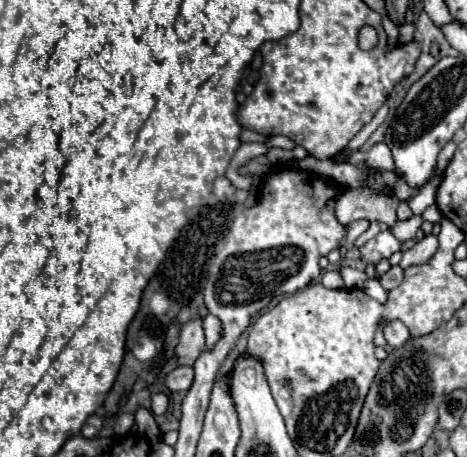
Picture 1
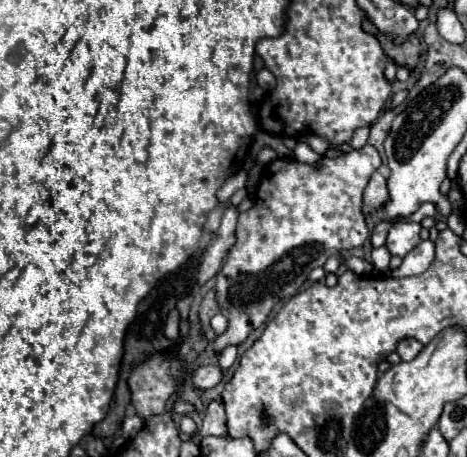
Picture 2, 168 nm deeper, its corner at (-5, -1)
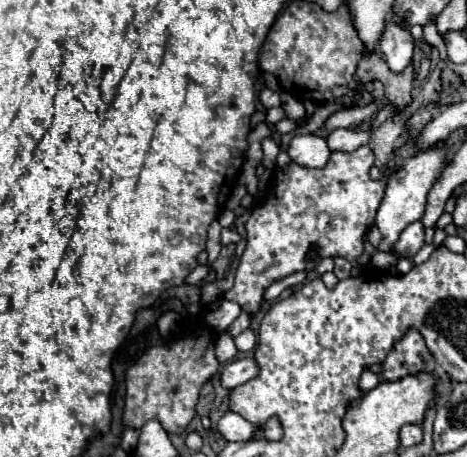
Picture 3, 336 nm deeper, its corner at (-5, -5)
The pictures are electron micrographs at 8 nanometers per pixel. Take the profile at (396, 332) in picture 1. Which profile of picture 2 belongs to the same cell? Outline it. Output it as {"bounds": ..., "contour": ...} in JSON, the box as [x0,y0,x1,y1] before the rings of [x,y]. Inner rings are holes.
{"bounds":[397,339,423,361],"contour":[[[405,339],[397,345],[397,353],[399,353],[401,361],[411,361],[421,349],[423,349],[423,345],[417,339]]]}

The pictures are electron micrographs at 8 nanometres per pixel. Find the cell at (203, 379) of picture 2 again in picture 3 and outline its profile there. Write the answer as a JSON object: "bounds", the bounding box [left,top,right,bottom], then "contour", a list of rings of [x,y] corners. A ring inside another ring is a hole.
{"bounds":[219,357,257,389],"contour":[[[243,357],[239,361],[231,361],[225,365],[219,381],[221,381],[221,387],[225,389],[235,389],[237,385],[243,385],[245,381],[253,379],[257,375],[257,365],[253,359],[249,357]]]}

